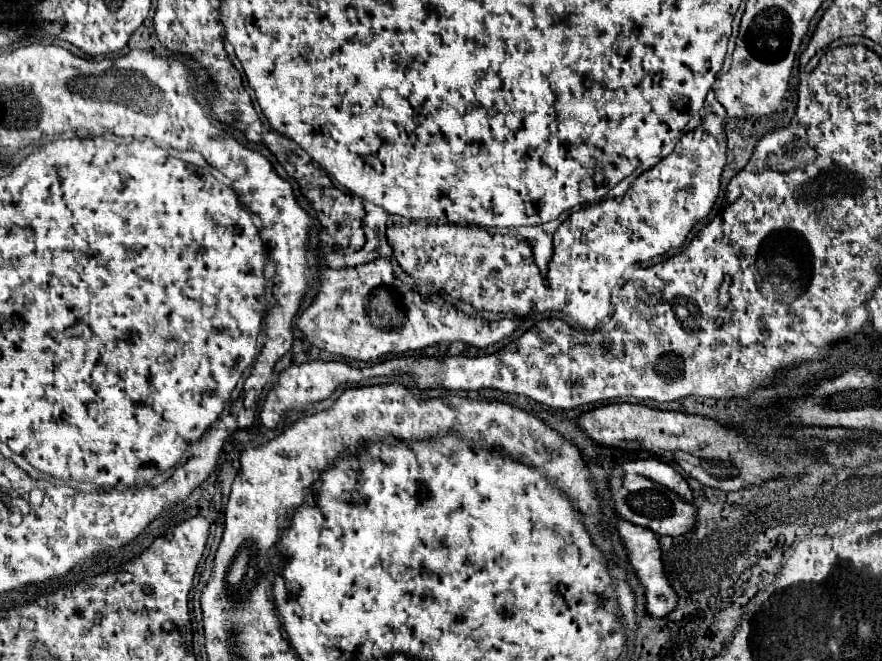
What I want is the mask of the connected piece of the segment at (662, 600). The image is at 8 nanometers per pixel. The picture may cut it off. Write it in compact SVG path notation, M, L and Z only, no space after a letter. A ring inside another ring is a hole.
M620 520L616 524L626 548L628 548L628 554L630 554L630 564L632 568L636 570L636 576L640 578L642 586L646 588L646 602L648 602L648 612L656 618L664 618L668 616L676 604L678 604L678 594L674 592L674 588L670 586L668 578L664 576L664 564L662 564L662 550L660 550L660 542L658 542L658 536L656 532L648 530L648 528L642 528L642 526L636 526L636 524L630 524L626 520Z

